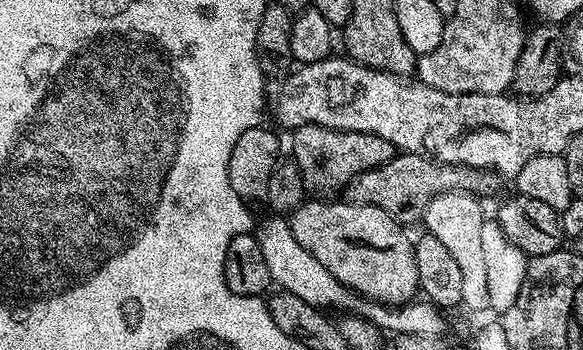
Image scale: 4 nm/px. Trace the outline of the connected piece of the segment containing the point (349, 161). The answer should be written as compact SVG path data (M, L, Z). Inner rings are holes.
M307 124L295 129L291 136L291 159L302 174L305 189L312 194L347 189L355 176L386 163L394 155L392 143L378 138L373 132L340 132L337 128L319 128L316 124Z

